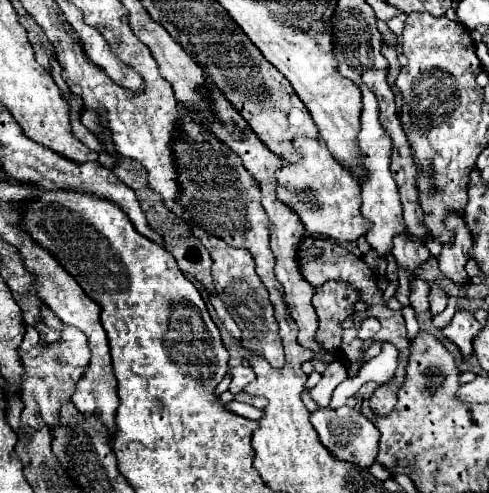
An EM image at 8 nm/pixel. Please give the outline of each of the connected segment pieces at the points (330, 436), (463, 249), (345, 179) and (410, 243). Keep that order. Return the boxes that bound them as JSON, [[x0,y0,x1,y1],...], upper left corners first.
[[310,407,380,467],[438,211,472,285],[276,137,370,241],[392,233,430,273]]

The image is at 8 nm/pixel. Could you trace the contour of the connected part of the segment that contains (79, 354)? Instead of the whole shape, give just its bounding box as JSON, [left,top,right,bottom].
[18,308,90,429]

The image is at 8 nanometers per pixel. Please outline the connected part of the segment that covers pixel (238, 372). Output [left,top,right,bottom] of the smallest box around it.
[230,365,254,393]

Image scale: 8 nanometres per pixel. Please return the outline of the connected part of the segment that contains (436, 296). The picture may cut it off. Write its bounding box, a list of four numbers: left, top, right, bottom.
[430,281,448,315]

